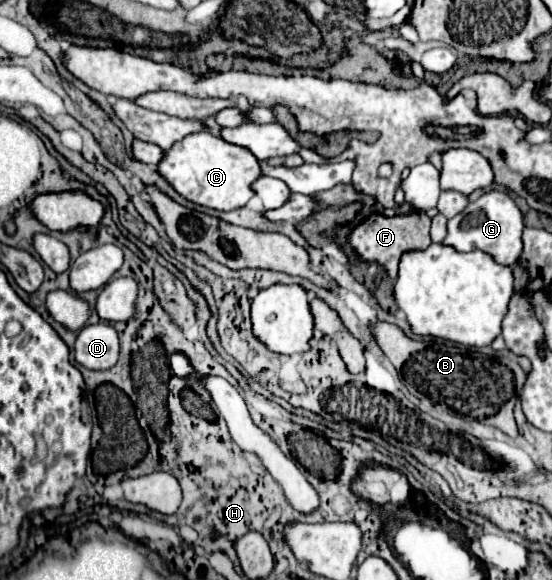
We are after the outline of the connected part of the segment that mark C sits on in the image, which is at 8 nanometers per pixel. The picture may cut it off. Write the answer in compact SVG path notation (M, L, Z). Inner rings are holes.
M198 131L166 151L158 173L162 173L184 199L218 211L232 211L244 207L254 197L252 183L262 175L262 169L258 159L246 147L228 143L212 133Z

